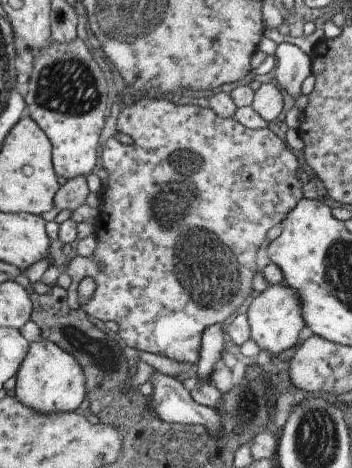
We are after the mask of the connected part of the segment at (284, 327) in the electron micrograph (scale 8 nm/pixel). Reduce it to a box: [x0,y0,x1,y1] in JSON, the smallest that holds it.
[246,282,305,356]

